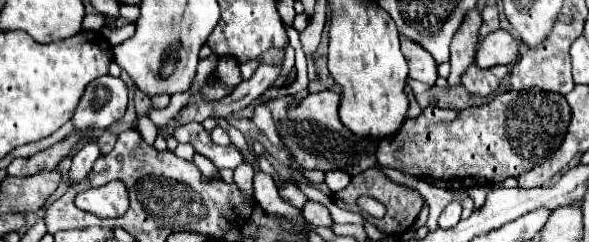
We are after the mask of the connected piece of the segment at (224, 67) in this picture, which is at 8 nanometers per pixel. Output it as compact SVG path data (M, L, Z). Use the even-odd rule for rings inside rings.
M220 57L218 67L216 67L216 73L218 73L220 83L228 85L230 89L234 89L234 87L242 81L242 75L240 75L240 63L236 63L234 57Z

